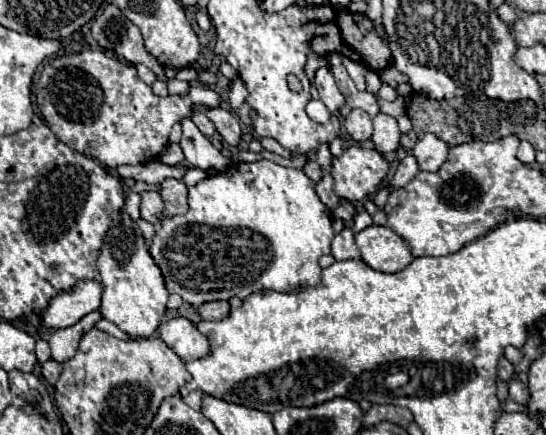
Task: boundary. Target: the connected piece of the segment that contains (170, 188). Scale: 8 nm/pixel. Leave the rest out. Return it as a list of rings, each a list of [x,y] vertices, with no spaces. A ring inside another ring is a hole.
[[[166,178],[160,184],[160,196],[164,200],[164,210],[170,216],[188,212],[188,188],[186,188],[186,184],[182,180]]]

